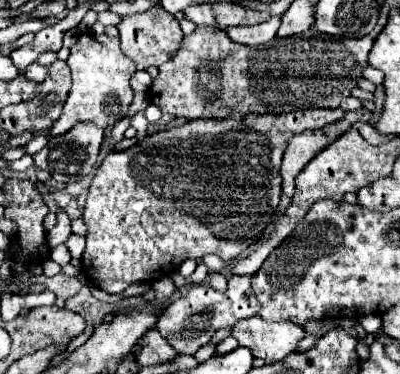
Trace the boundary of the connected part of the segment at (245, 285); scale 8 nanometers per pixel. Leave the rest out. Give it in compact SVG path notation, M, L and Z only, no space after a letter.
M231 276L225 292L215 290L209 284L197 284L189 288L163 310L155 328L179 354L195 354L201 346L209 344L211 336L219 328L235 326L239 320L255 314L259 314L259 302L251 290L251 276Z

